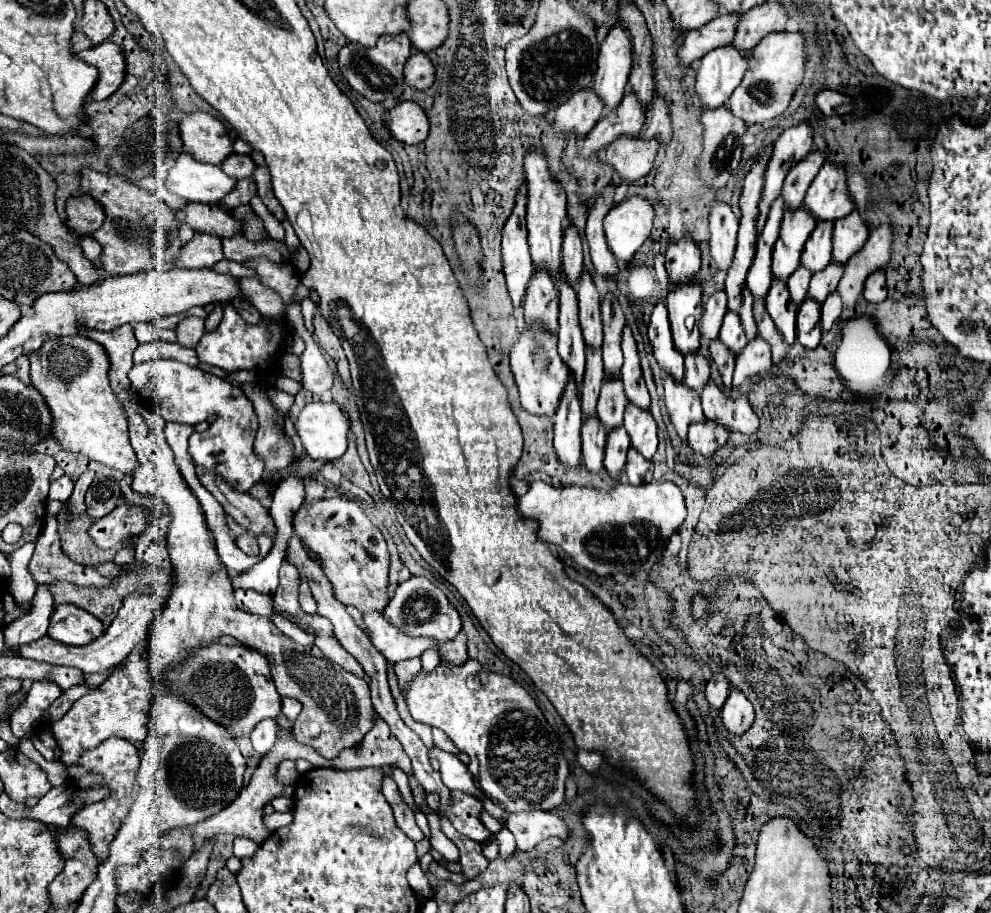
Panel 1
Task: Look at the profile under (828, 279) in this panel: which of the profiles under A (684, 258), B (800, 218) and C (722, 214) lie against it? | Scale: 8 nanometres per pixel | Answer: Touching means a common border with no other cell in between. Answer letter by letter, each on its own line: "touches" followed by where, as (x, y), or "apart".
A: apart
B: apart
C: apart

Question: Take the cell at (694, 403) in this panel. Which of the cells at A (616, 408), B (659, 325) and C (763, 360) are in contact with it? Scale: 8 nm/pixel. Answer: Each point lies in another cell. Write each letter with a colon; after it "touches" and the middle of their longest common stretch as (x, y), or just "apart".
A: apart
B: touches (674, 378)
C: apart

